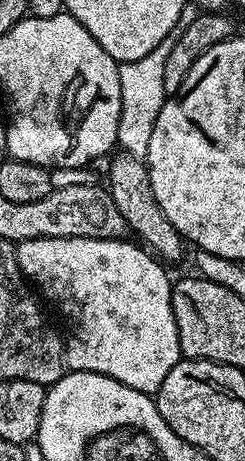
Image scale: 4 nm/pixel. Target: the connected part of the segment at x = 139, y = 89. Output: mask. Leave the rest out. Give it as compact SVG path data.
M178 30L170 32L161 39L161 43L142 59L122 62L119 67L118 79L121 81L121 119L118 123L118 146L134 157L146 158L150 136L153 135L153 124L156 123L161 107L167 98L164 91L165 62L173 51L179 38Z

